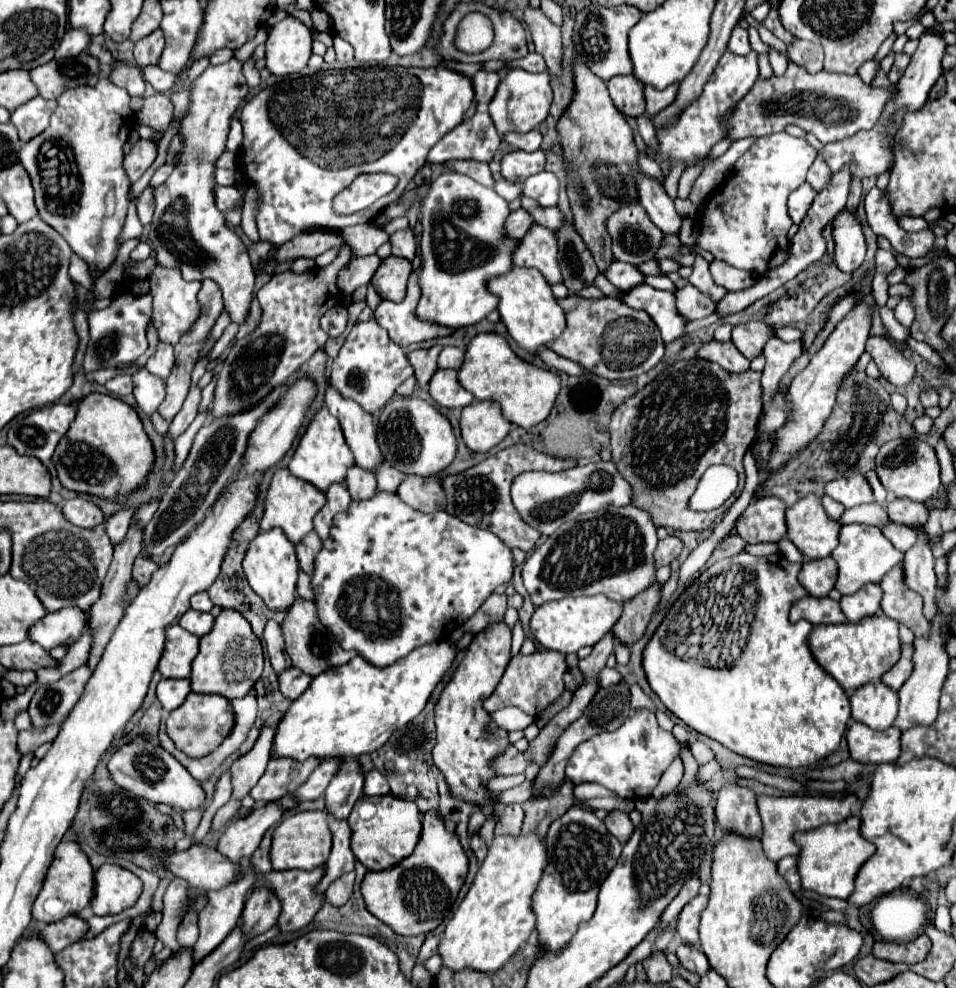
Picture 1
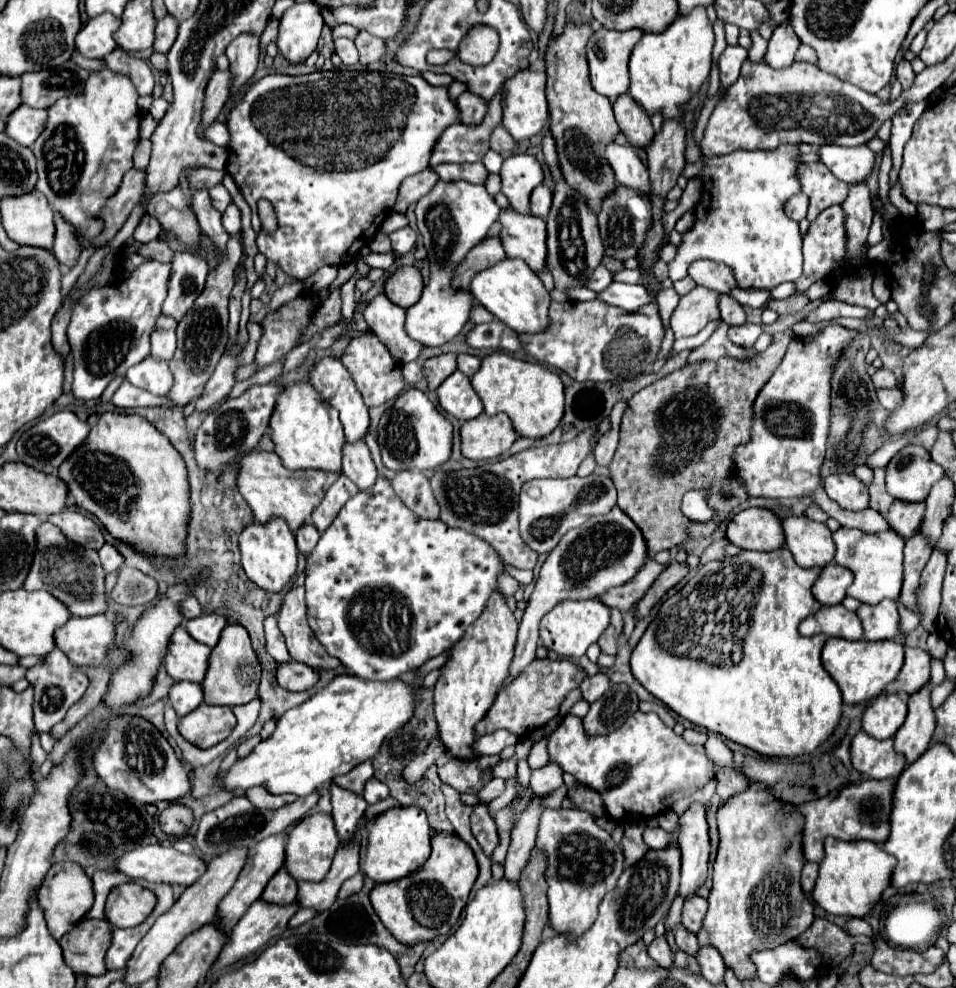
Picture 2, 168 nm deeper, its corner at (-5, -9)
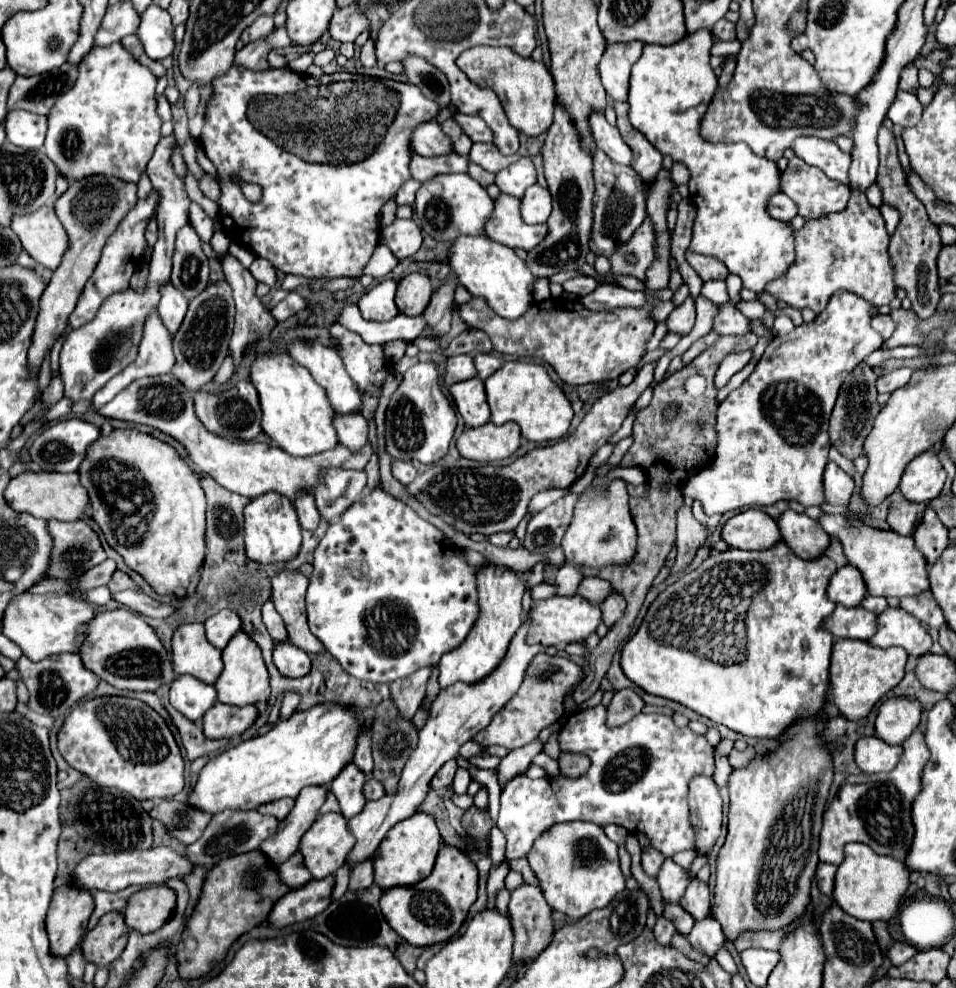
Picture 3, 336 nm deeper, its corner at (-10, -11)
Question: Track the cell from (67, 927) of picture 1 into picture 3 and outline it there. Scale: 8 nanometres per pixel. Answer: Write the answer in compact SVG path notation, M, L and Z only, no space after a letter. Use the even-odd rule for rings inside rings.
M121 912L105 914L99 924L85 934L79 948L87 962L93 962L99 968L107 968L117 960L127 944L129 928L125 926Z

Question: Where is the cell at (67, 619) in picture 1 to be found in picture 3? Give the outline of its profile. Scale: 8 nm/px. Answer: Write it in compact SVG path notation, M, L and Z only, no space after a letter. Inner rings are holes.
M123 608L99 612L89 624L85 624L85 628L81 628L81 636L79 656L85 668L111 686L135 692L155 692L159 686L173 682L171 656L163 648L155 630L135 612Z

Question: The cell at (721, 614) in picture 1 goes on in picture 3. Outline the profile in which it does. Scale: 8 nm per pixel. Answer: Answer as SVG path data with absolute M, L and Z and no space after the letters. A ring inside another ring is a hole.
M777 542L773 548L765 550L765 552L745 552L745 550L727 550L719 556L715 556L713 560L721 560L721 564L709 564L709 560L705 560L703 568L705 572L700 574L700 566L697 570L681 576L675 584L671 584L665 592L659 594L659 598L649 606L649 614L645 616L641 628L637 630L637 634L623 646L623 652L621 652L621 668L625 672L625 676L635 682L639 688L643 688L645 692L653 694L653 696L661 696L661 698L669 698L669 700L675 700L683 706L687 706L689 710L713 720L715 724L723 724L727 728L731 728L733 732L737 734L743 734L743 736L753 736L753 738L779 738L787 728L791 728L797 720L803 720L805 716L819 716L823 712L823 706L827 702L827 690L829 690L829 656L831 656L831 646L833 646L833 636L821 628L821 622L825 616L829 616L829 612L833 612L835 608L835 602L831 602L825 594L825 588L827 588L827 582L829 578L835 574L837 566L831 558L827 556L821 556L819 560L813 560L813 562L807 562L807 560L801 560L799 556L795 556L791 552L791 548L785 544L785 542ZM729 560L761 560L759 562L753 562L753 564L737 564L737 562L729 562ZM729 574L733 576L733 582L729 582L729 590L723 586L725 578L729 580ZM743 586L751 588L751 590L759 590L753 594L751 598L751 606L749 606L749 598L745 598L745 590ZM745 626L747 626L747 658L745 658Z

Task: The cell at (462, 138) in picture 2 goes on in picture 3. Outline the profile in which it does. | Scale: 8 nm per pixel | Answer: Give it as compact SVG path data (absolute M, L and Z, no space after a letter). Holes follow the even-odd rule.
M425 122L419 128L415 128L411 146L413 146L413 152L427 158L453 154L453 144L449 144L449 136L441 132L439 122Z

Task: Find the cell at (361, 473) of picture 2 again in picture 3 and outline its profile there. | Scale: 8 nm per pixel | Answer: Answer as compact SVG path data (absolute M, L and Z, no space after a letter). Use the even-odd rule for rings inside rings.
M349 414L349 416L337 416L335 428L339 436L339 444L349 448L351 452L359 452L365 448L367 440L367 422L361 414Z

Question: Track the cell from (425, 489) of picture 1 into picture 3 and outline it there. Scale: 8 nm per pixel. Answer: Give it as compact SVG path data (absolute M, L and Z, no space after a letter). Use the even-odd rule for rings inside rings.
M393 460L393 476L401 482L401 484L411 484L417 476L417 470L411 462L403 462L403 460Z

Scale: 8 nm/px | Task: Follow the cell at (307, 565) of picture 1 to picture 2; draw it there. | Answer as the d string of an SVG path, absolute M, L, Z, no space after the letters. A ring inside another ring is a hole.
M302 524L298 530L296 530L296 542L298 542L298 550L304 552L304 554L310 554L312 548L316 546L320 538L320 532L312 526L312 524Z

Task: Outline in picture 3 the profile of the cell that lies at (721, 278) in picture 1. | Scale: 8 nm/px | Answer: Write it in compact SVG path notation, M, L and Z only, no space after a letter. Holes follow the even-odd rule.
M687 252L687 262L691 264L691 268L699 274L699 278L703 282L707 282L707 280L725 280L729 276L729 270L717 258Z

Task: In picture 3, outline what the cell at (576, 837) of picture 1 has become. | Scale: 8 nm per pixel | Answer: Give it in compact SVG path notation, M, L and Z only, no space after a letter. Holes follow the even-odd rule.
M593 822L553 824L553 828L545 830L535 840L527 860L541 884L547 904L575 920L597 908L605 908L617 892L625 890L625 876L619 866L617 844L609 840L603 828Z

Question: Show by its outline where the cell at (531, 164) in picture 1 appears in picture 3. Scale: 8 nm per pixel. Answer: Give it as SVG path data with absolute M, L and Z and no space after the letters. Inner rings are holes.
M523 156L509 168L495 174L495 184L501 188L503 194L511 194L515 198L521 198L529 186L537 182L537 172L531 162L531 158Z

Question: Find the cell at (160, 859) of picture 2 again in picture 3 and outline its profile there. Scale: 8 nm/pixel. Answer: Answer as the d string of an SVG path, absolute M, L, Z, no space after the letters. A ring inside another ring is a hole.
M157 846L149 850L129 850L129 852L113 852L113 854L99 854L99 856L87 856L73 872L73 884L87 888L87 890L107 890L117 892L127 888L129 884L137 886L151 886L151 884L163 884L171 878L185 878L193 872L193 864L185 860L185 856L177 854L171 848Z

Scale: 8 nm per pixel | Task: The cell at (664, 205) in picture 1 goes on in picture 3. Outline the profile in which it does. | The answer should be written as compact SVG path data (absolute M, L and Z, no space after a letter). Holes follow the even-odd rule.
M595 112L591 116L589 124L591 124L591 130L593 130L593 136L595 136L599 150L603 150L617 164L631 164L631 160L633 160L631 148L621 140L619 130L615 126L607 124L603 114Z

